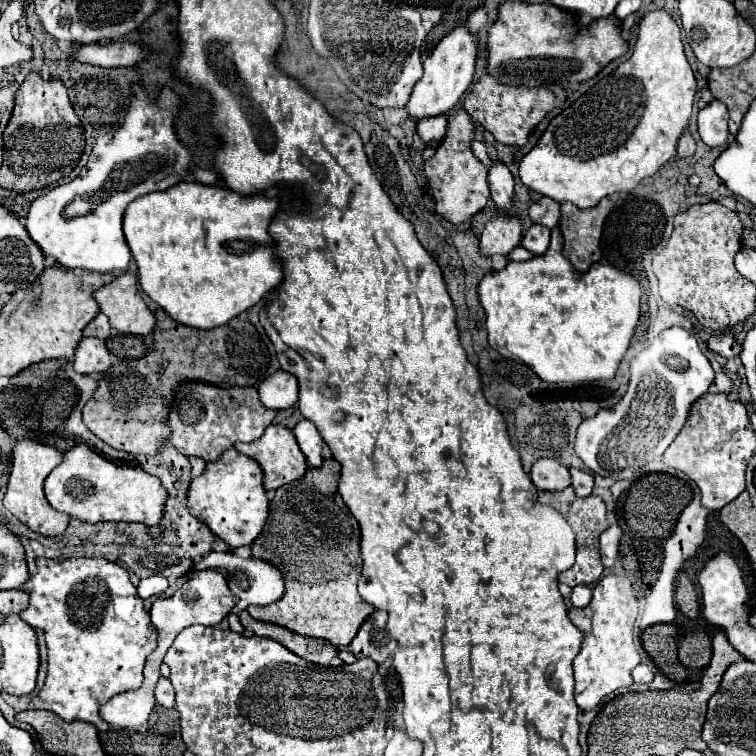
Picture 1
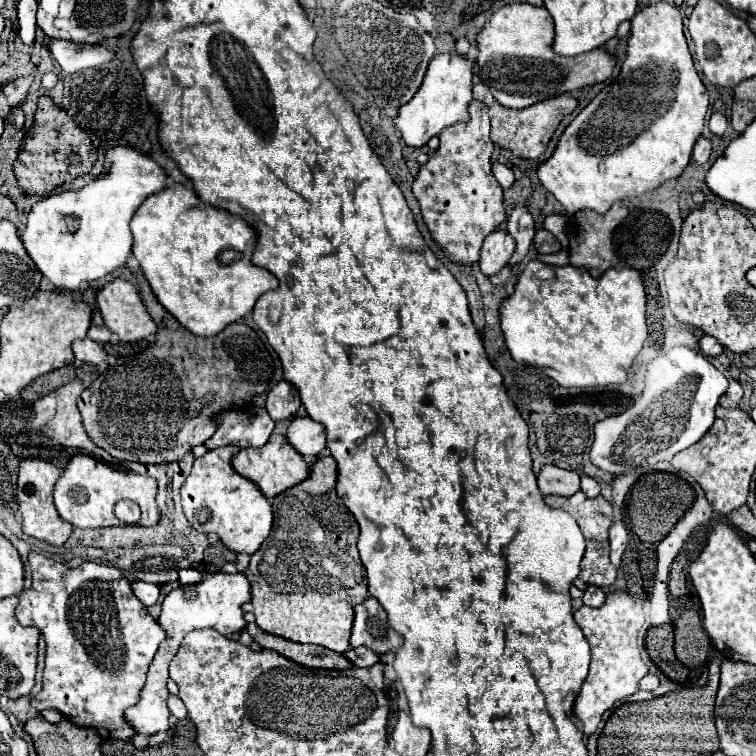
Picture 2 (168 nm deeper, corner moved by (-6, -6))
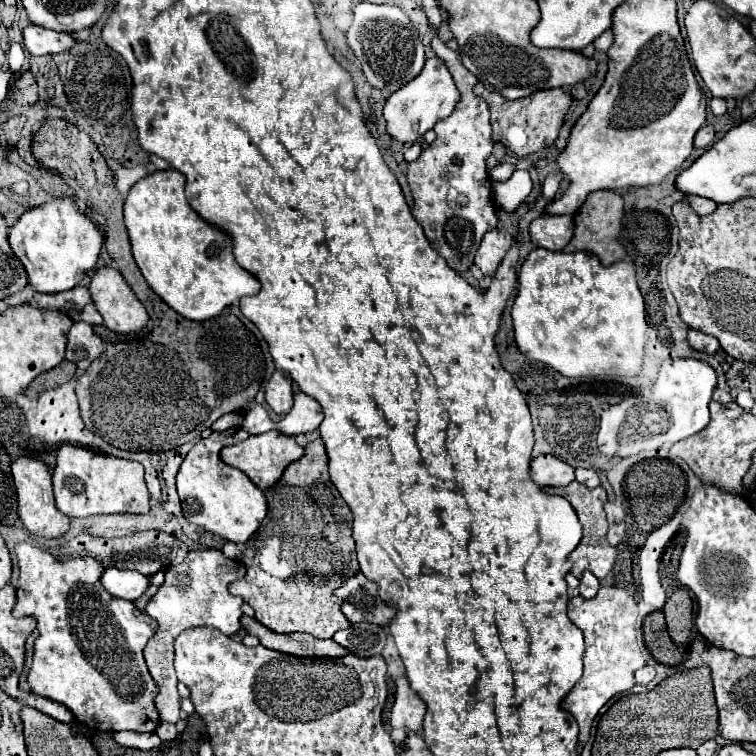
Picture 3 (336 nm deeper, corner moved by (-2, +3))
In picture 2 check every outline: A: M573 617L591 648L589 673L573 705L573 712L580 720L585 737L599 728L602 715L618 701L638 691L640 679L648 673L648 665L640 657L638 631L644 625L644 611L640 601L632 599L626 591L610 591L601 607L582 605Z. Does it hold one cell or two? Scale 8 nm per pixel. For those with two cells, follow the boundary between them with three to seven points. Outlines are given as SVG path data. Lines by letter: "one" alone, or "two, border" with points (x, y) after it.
A: one

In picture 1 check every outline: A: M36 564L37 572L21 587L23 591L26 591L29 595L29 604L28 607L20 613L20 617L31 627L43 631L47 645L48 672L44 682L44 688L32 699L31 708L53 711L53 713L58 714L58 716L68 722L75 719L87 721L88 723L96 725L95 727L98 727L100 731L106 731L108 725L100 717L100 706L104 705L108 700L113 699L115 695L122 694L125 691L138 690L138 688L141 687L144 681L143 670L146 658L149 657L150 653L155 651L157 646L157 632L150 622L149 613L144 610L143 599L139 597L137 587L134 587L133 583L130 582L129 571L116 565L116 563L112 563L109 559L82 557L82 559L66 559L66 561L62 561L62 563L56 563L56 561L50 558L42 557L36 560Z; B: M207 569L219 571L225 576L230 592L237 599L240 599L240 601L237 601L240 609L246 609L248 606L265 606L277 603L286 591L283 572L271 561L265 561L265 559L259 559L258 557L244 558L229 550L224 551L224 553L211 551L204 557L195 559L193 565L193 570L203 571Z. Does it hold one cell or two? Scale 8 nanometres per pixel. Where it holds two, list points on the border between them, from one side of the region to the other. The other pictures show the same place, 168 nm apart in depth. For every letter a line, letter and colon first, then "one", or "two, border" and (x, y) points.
A: one
B: one

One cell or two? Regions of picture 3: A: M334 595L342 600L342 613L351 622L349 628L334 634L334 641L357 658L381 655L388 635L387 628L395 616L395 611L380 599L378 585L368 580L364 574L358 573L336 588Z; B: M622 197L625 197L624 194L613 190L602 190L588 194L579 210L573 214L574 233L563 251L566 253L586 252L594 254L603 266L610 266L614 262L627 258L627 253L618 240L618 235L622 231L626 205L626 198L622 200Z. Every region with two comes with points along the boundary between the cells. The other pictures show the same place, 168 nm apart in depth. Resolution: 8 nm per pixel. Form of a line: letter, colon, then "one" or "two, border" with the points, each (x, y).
A: two, border (351, 625), (365, 621), (386, 628)
B: one

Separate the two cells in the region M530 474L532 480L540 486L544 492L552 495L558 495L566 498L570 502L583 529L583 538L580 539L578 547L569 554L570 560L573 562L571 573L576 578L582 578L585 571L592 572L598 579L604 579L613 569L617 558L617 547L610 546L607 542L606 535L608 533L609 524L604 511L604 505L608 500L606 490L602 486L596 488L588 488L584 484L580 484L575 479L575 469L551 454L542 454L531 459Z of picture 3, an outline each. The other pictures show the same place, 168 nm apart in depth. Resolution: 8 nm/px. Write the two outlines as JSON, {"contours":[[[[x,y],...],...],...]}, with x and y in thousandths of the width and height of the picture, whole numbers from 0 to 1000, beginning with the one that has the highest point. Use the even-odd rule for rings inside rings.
{"contours":[[[[717,601],[702,607],[701,627],[716,646],[746,644],[761,635],[761,620],[729,601]]],[[[762,634],[751,643],[746,644],[718,644],[720,651],[730,655],[738,655],[742,659],[749,659],[754,664],[771,700],[771,712],[767,713],[765,724],[753,733],[754,741],[758,743],[755,758],[762,765],[770,765],[774,755],[783,757],[791,766],[799,766],[811,753],[812,745],[816,738],[816,724],[807,722],[803,717],[802,708],[804,705],[806,693],[803,683],[799,676],[799,668],[804,661],[802,648],[796,643],[788,646],[778,646],[772,640],[767,640]]]]}

